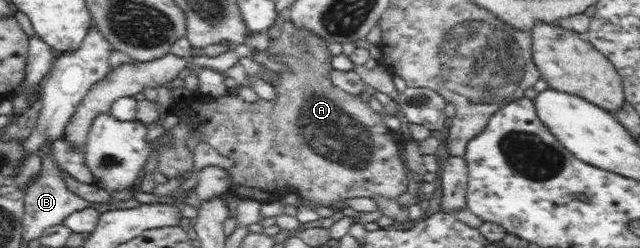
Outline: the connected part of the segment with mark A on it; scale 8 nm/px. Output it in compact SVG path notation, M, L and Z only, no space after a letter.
M285 16L280 36L276 40L270 40L265 49L272 54L268 56L271 61L289 67L284 72L268 69L272 76L267 83L273 86L276 99L269 102L260 99L253 104L241 100L239 96L226 94L213 98L199 94L174 102L171 115L177 115L179 123L163 133L172 139L172 145L160 150L157 171L168 179L179 178L184 173L193 174L191 169L195 165L194 155L187 149L189 143L186 140L193 132L201 131L200 142L208 143L221 156L233 160L233 167L227 170L231 181L230 190L241 200L277 202L284 193L298 193L302 198L319 205L325 201L339 204L371 198L382 215L396 221L397 228L410 225L407 208L401 207L397 202L401 195L409 191L410 183L406 159L399 150L404 141L397 132L386 127L379 111L373 111L359 96L347 93L331 82L329 70L332 69L330 59L333 55L325 46L328 44L329 41L316 33L309 34L306 29L294 27L292 21Z

